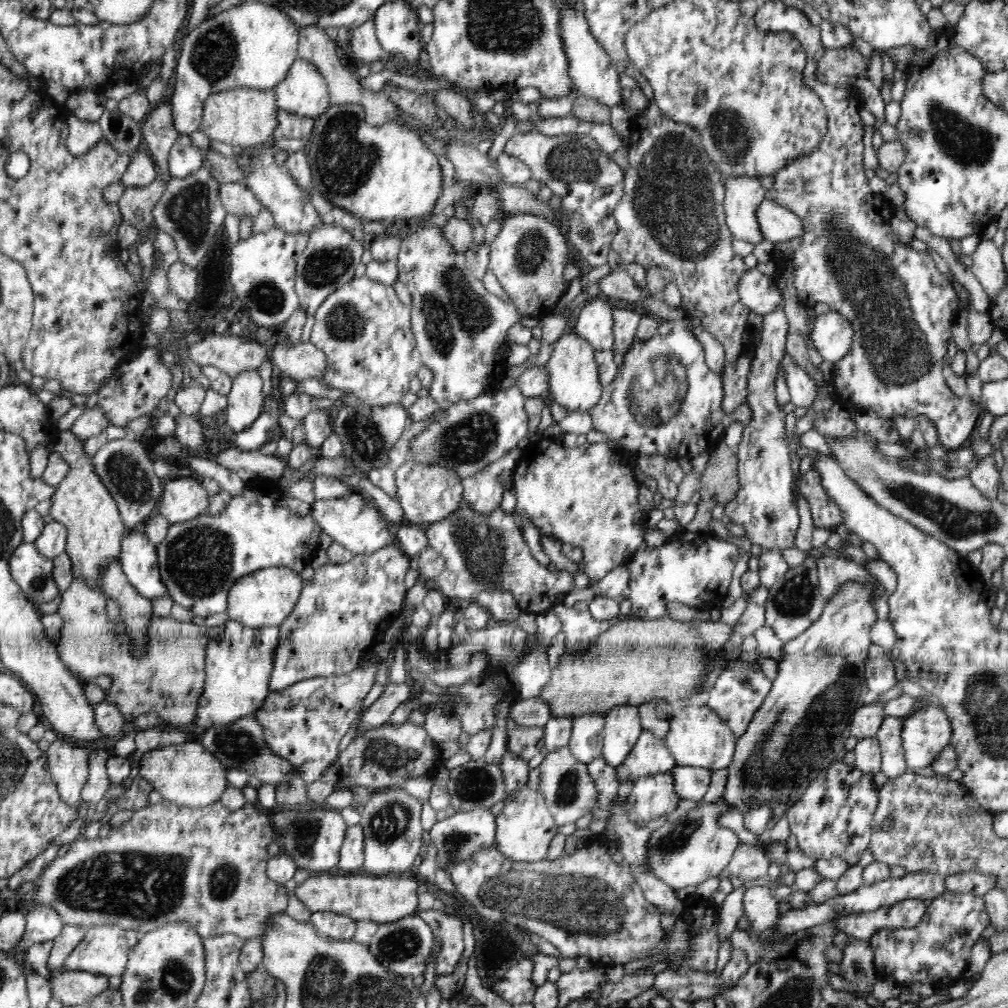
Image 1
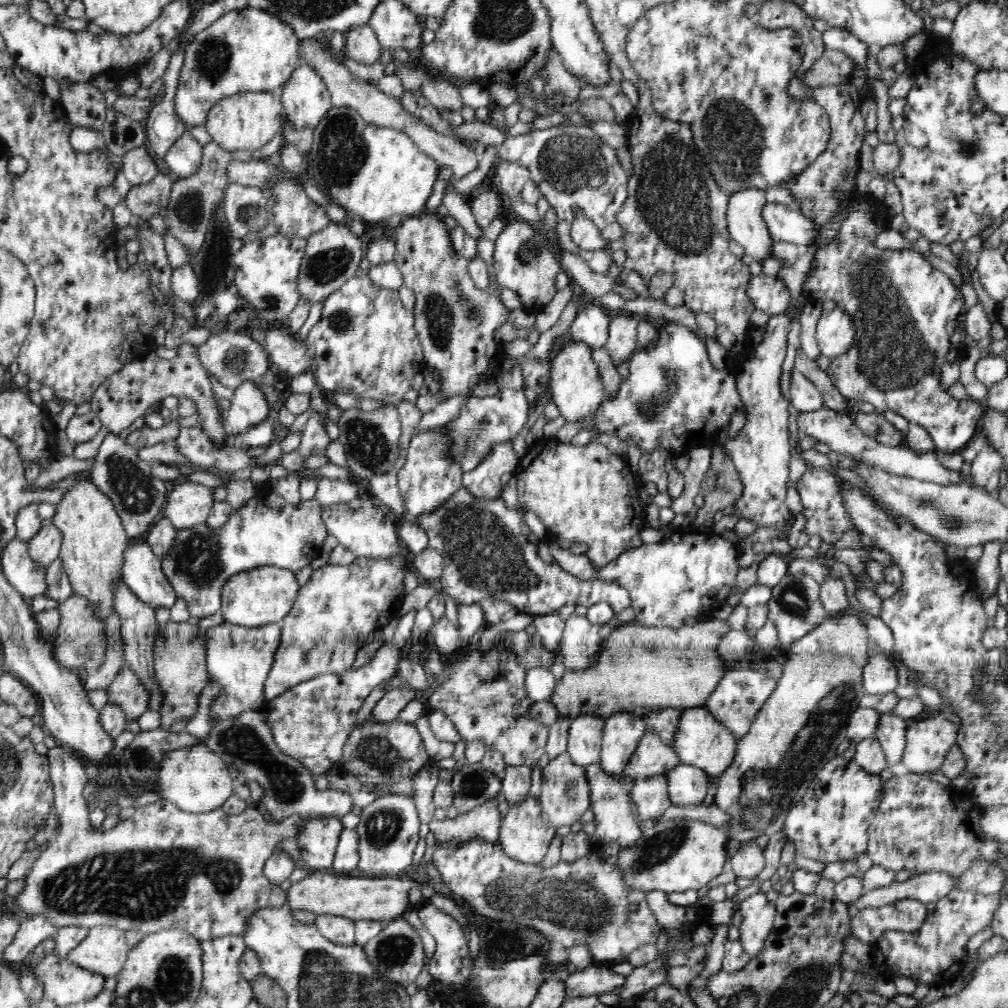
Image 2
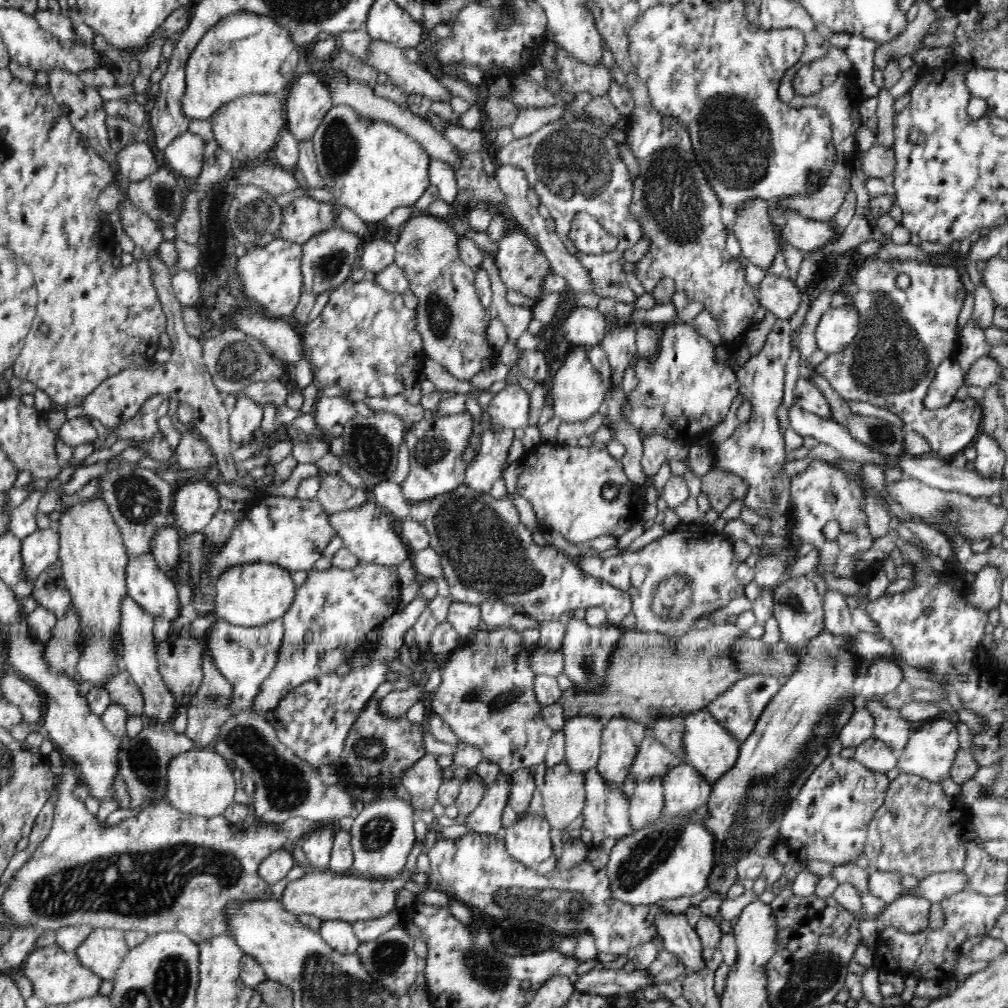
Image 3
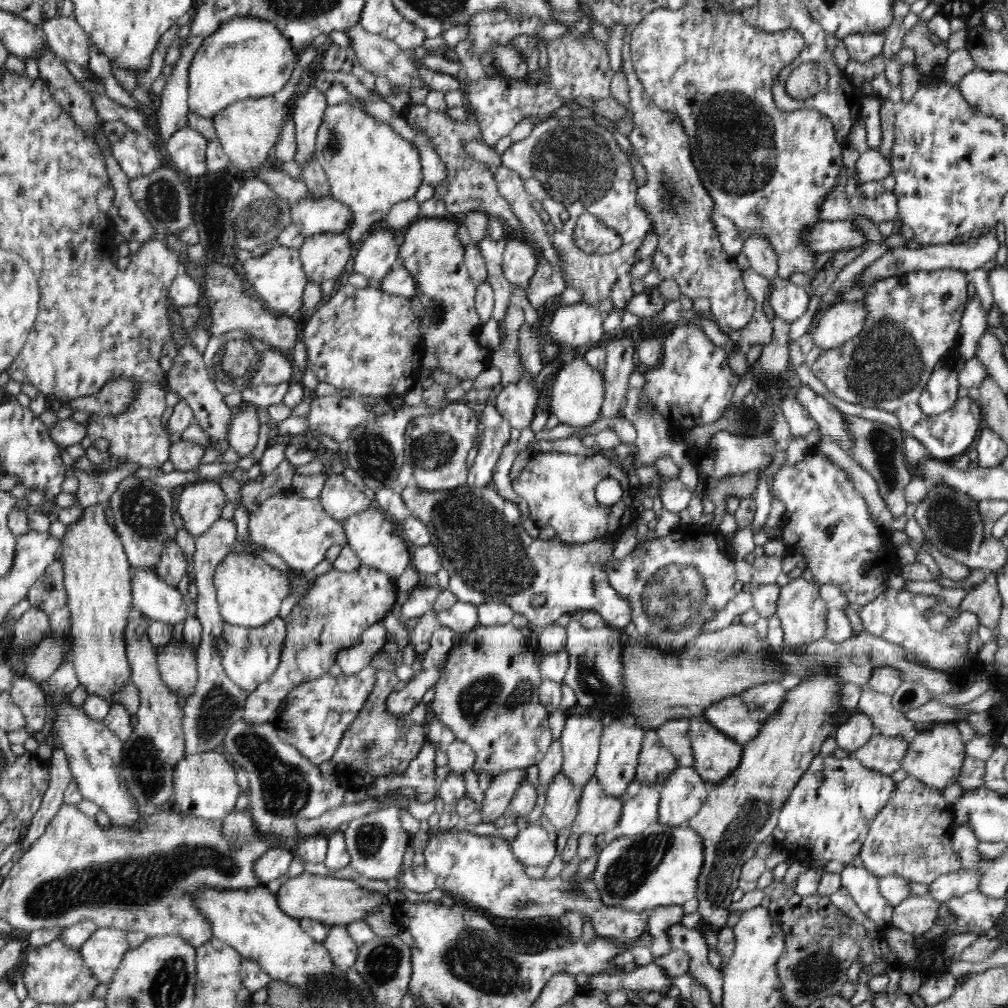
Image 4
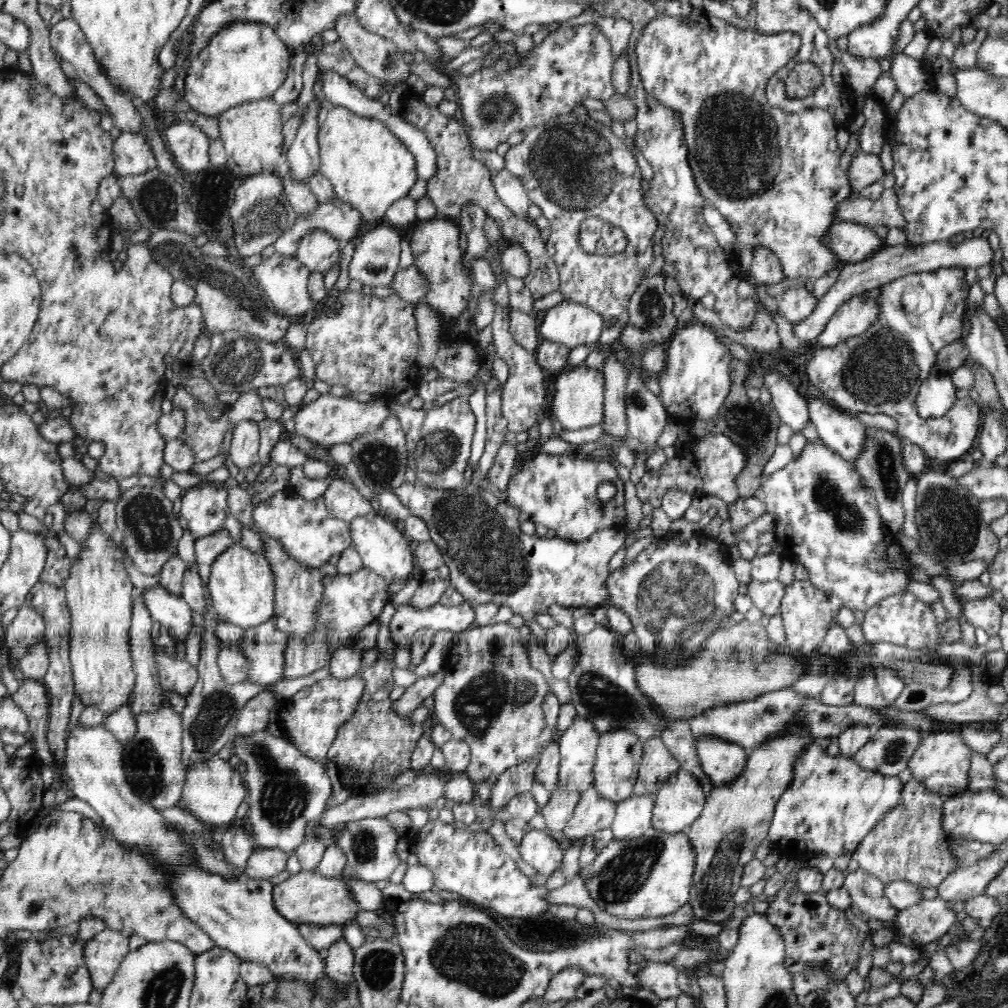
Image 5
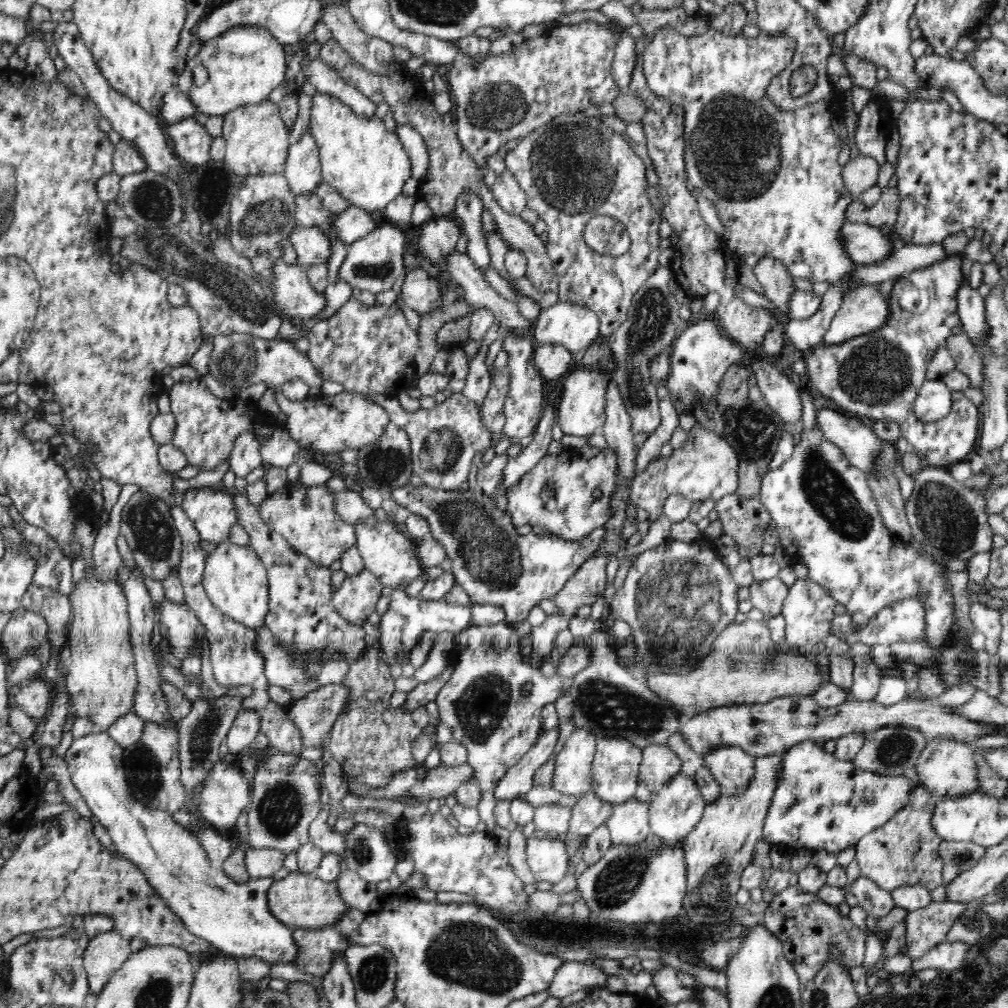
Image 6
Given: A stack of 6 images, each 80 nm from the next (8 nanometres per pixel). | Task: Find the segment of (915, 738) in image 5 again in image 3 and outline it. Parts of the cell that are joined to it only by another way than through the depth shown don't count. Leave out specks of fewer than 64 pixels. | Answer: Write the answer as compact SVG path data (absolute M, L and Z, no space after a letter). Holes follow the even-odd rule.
M872 736L856 747L854 760L872 772L887 773L897 766L898 753L882 740Z

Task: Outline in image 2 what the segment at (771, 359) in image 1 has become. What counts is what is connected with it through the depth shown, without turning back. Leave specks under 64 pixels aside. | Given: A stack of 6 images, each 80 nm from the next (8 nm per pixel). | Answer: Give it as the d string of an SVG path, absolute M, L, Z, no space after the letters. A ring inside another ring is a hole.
M772 315L766 325L764 340L755 348L753 355L742 358L740 368L735 371L735 382L747 412L747 421L736 437L726 439L723 447L738 471L743 488L742 496L734 505L724 508L722 513L746 518L759 527L775 524L782 530L786 519L794 518L784 501L789 486L788 467L792 452L788 435L788 398L781 392L791 321L786 315Z

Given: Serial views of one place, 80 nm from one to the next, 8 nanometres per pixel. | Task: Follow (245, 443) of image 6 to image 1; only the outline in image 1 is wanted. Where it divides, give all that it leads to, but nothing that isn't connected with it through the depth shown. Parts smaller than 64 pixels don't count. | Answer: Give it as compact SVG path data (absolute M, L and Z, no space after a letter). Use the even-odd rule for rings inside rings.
M258 371L241 373L234 378L227 395L226 424L234 432L247 429L264 410L263 382Z

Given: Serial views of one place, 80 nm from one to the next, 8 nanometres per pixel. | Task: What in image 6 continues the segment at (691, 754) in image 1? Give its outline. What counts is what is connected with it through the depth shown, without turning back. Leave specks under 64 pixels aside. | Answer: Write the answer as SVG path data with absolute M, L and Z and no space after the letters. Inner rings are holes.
M734 746L714 748L704 756L704 765L718 781L722 795L742 793L754 776L754 757Z

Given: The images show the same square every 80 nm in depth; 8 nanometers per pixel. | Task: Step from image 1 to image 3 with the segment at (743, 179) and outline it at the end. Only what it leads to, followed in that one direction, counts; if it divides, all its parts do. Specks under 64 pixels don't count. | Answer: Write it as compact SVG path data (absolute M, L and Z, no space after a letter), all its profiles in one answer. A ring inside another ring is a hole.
M761 198L746 200L738 210L733 233L741 246L741 254L764 271L772 266L777 253L778 236L768 217L769 203Z

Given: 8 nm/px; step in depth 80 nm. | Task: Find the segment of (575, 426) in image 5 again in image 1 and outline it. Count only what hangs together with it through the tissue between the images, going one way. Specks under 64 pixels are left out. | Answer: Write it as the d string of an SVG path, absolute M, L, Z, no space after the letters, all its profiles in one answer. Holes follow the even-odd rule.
M572 323L567 326L564 334L554 344L554 352L547 365L549 377L548 400L558 402L566 408L566 412L586 412L596 406L602 397L603 386L599 380L598 365L595 362L595 349L582 337L576 335Z

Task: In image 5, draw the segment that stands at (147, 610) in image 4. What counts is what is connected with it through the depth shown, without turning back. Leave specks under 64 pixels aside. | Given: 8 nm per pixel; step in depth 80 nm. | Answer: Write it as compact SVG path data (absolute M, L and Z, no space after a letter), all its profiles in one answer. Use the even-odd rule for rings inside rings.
M161 585L150 588L143 594L142 601L148 607L155 622L168 626L174 642L185 642L192 628L191 606L183 599L182 595L174 595Z

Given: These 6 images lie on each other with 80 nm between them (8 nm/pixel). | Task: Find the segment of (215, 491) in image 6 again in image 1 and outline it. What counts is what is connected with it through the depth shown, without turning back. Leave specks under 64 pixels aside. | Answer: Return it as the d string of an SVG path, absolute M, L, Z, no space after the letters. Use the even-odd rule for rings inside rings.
M172 478L163 486L157 511L168 522L188 522L207 512L208 492L196 479Z

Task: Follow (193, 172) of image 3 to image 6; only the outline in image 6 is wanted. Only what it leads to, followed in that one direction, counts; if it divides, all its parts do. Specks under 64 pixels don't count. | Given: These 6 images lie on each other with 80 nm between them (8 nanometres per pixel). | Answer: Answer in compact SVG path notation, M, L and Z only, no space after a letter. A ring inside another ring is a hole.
M194 117L168 124L166 130L174 144L176 158L185 167L202 166L211 159L210 148L214 138Z

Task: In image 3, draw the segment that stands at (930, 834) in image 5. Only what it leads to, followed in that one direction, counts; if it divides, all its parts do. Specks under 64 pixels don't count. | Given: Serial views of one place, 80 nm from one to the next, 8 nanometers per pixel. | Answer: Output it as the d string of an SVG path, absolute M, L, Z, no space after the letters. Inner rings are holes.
M900 773L890 781L883 806L873 816L863 852L871 870L910 875L919 881L935 873L963 872L966 847L960 836L969 823L968 808L960 798L948 802L941 784Z

